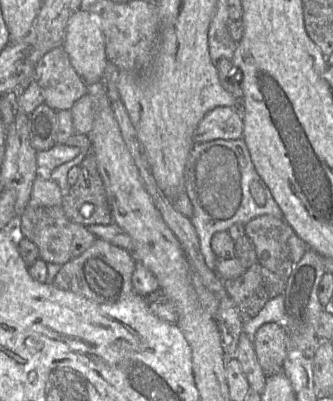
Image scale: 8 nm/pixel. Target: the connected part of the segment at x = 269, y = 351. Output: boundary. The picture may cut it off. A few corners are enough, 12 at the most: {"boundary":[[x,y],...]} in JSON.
{"boundary":[[269,322],[253,338],[266,375],[282,369],[287,332]]}

